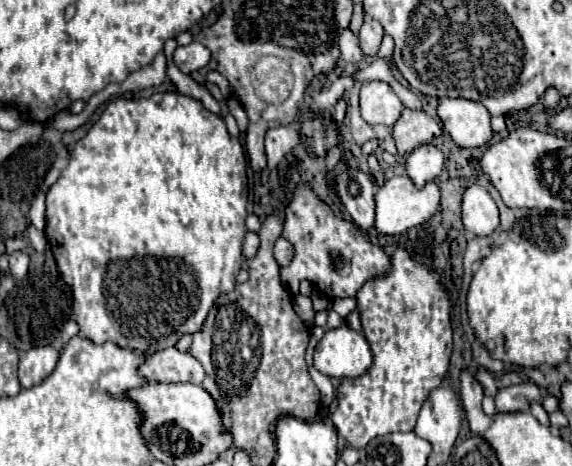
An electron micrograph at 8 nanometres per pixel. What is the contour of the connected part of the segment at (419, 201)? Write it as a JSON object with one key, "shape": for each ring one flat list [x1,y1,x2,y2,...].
{"shape":[[399,175,385,181,385,185,381,185,379,189,375,189,373,199,375,199,375,231,381,235,397,235,433,217,433,213,439,207,439,185,427,183,427,187,415,189,411,187,411,179,407,179,407,175]]}

